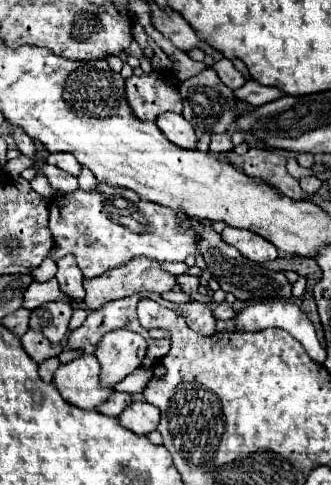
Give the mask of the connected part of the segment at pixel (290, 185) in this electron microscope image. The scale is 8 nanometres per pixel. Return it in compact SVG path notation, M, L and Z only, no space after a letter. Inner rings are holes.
M250 148L242 156L236 152L228 152L228 160L236 164L238 168L242 168L246 176L262 178L264 182L272 184L276 190L280 190L288 198L294 198L294 200L308 198L304 190L300 188L300 182L286 172L286 158L282 156L280 150Z

